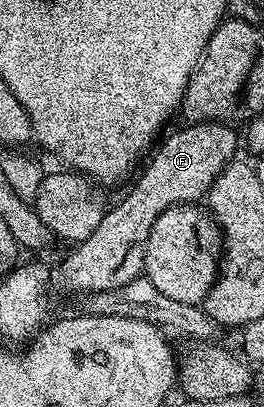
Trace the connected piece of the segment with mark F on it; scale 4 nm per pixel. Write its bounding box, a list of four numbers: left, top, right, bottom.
[62,123,240,294]

